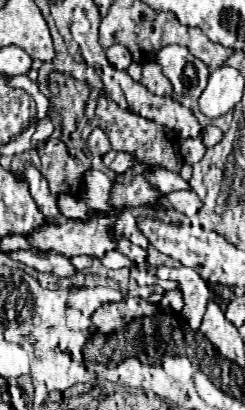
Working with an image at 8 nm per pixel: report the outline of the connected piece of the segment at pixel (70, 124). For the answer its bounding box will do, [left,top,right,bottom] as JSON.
[48,72,90,142]

